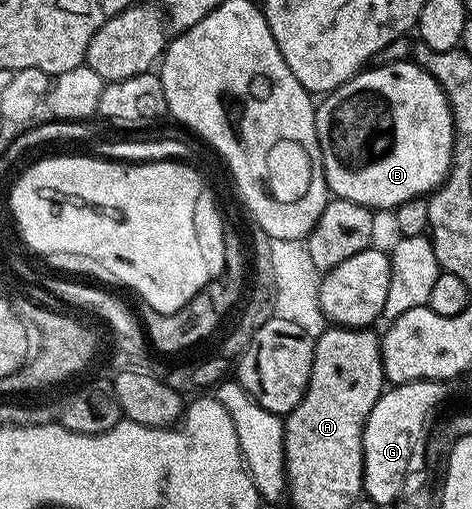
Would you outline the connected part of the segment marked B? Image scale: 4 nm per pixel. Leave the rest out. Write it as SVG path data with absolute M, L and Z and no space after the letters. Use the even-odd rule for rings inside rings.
M412 60L363 69L317 103L314 119L326 189L335 198L352 200L375 212L393 212L408 200L429 195L446 179L454 139L452 112L440 84Z

